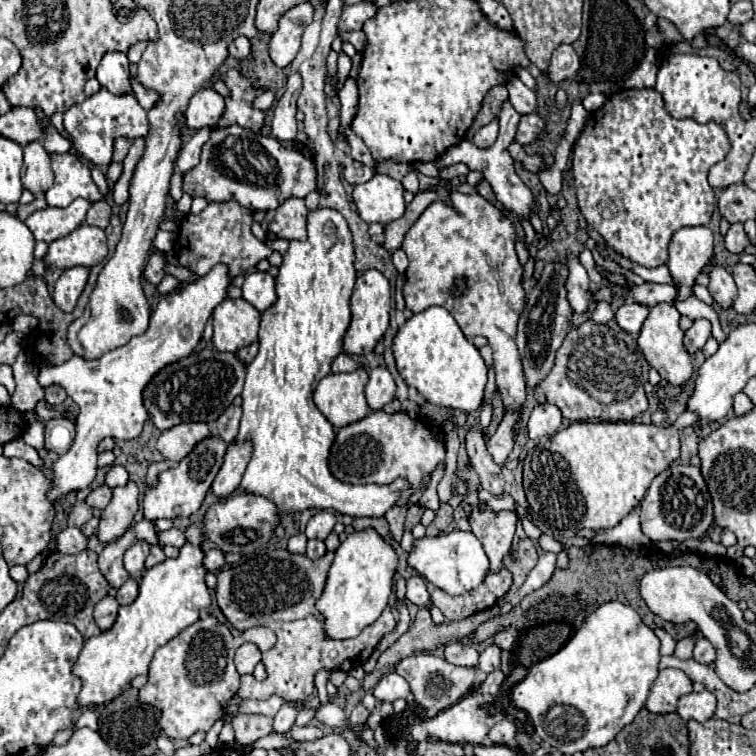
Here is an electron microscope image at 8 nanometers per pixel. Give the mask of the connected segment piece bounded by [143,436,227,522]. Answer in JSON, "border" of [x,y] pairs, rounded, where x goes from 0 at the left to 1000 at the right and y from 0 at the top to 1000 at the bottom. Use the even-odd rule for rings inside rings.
{"border":[[[276,577],[269,585],[258,590],[258,595],[245,603],[234,616],[218,622],[210,627],[210,640],[205,646],[194,646],[189,659],[189,675],[194,688],[210,688],[210,685],[234,685],[234,683],[253,683],[263,675],[274,648],[279,646],[282,632],[287,630],[295,603],[298,603],[300,585],[295,585],[290,577]]]}

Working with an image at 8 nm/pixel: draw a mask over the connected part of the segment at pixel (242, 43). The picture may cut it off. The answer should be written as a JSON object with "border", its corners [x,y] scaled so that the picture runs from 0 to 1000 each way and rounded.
{"border":[[[316,48],[313,53],[308,53],[308,56],[303,58],[303,71],[306,71],[308,77],[313,77],[313,79],[324,79],[324,77],[329,77],[329,71],[332,71],[329,50]]]}

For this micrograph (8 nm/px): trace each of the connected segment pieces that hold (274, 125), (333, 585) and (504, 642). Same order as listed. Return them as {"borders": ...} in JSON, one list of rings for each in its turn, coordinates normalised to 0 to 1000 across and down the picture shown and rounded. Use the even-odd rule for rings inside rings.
{"borders":[[[[385,95],[380,101],[380,114],[377,114],[377,122],[374,127],[369,130],[366,135],[366,143],[361,148],[361,159],[358,159],[358,177],[366,183],[366,185],[388,185],[390,177],[393,177],[393,159],[390,159],[390,135],[393,135],[393,127],[398,122],[398,101],[396,95]]],[[[496,698],[472,701],[451,717],[435,751],[430,783],[419,794],[419,807],[430,817],[430,836],[435,844],[472,841],[483,828],[493,825],[504,815],[520,783],[520,762],[525,749],[525,730],[499,706]]],[[[665,833],[665,836],[657,836],[657,841],[655,841],[652,847],[655,847],[655,852],[657,852],[663,860],[673,860],[673,857],[679,854],[681,844],[684,844],[684,836],[681,836],[681,833]]]]}

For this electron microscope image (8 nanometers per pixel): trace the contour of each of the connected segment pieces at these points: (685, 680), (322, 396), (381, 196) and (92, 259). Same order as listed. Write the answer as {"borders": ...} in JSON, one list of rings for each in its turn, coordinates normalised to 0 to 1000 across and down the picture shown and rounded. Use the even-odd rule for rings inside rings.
{"borders":[[[[880,884],[872,889],[872,897],[866,899],[866,905],[858,915],[856,939],[864,944],[893,942],[896,926],[911,915],[917,915],[911,894],[903,886]]],[[[475,484],[467,492],[433,495],[422,505],[414,524],[417,534],[443,566],[472,558],[488,548],[488,537],[483,529],[485,503],[485,489]]],[[[496,230],[488,241],[470,246],[467,267],[483,294],[515,296],[536,280],[533,254],[536,249],[528,238],[509,230]]],[[[107,296],[94,310],[70,317],[65,323],[65,333],[60,336],[60,347],[67,354],[94,354],[94,352],[115,352],[134,347],[142,336],[139,307],[134,302],[123,302],[118,296]]]]}

